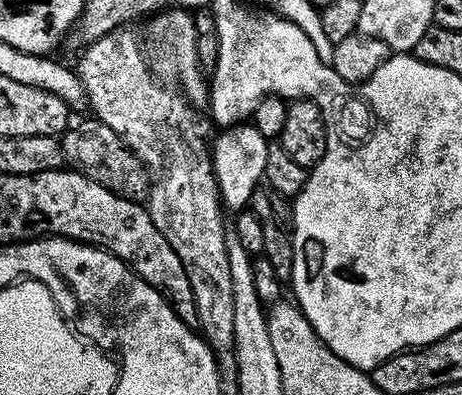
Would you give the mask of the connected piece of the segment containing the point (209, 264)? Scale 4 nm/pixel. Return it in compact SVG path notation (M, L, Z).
M99 38L93 45L82 51L83 59L77 65L77 73L86 97L91 98L91 106L95 109L94 117L103 125L113 128L117 136L123 139L128 150L140 162L152 171L159 170L160 178L154 183L153 193L149 198L151 219L155 227L173 244L173 252L181 256L181 264L185 264L185 272L191 281L191 287L199 309L199 326L206 341L213 347L219 359L219 372L224 379L236 377L237 366L232 355L235 353L235 329L233 328L233 276L229 272L229 252L227 251L227 235L229 226L223 223L225 207L220 199L219 181L215 175L213 154L209 142L203 139L199 131L196 109L182 93L168 88L156 77L148 61L140 39L133 42L105 42Z

